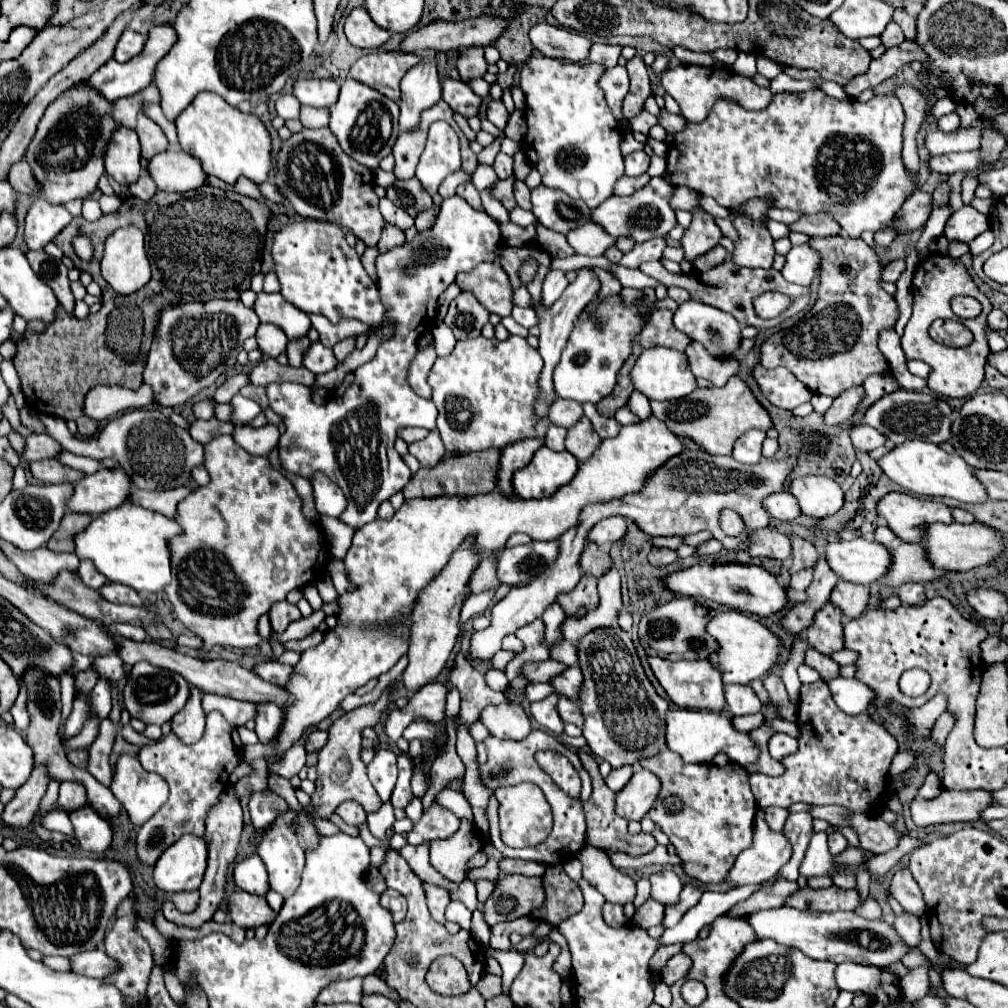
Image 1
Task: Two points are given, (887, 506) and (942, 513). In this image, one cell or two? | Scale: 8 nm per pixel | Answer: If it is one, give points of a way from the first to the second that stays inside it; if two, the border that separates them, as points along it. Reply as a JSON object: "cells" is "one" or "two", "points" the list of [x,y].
{"cells":"one","points":[[915,513]]}

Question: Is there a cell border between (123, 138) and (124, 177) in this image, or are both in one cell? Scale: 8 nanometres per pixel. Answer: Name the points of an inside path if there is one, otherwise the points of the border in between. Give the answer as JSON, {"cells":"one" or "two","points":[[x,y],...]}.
{"cells":"one","points":[[123,160]]}

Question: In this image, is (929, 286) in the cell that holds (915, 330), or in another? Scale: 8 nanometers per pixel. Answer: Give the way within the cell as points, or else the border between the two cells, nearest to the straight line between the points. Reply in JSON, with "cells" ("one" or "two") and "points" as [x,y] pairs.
{"cells":"one","points":[[929,308]]}

